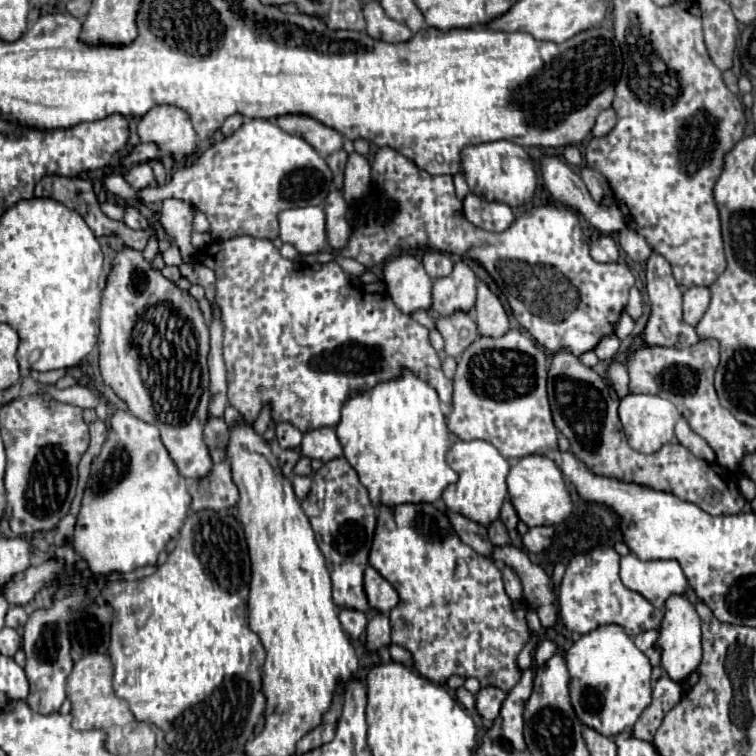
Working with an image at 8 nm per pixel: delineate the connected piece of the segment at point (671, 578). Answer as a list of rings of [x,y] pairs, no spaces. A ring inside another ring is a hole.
[[[630,553],[620,559],[620,579],[660,609],[670,595],[686,591],[686,577],[678,561],[640,561]]]

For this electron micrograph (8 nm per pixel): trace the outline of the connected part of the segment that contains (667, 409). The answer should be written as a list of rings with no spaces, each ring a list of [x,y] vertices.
[[[630,393],[620,401],[620,421],[622,421],[624,433],[628,437],[630,447],[640,453],[654,453],[662,445],[670,443],[674,439],[674,425],[678,421],[678,417],[680,417],[678,409],[668,399],[662,399],[656,395]]]

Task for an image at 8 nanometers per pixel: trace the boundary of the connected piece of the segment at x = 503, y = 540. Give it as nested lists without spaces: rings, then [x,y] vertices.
[[[500,519],[492,521],[488,525],[488,537],[492,541],[492,545],[508,545],[510,543],[510,537],[508,537],[508,531],[504,527],[504,523]]]

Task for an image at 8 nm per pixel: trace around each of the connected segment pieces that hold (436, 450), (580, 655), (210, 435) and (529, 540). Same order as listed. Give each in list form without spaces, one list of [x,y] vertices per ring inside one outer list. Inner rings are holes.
[[[402,369],[396,381],[384,381],[350,397],[342,407],[336,435],[344,445],[344,457],[368,489],[372,505],[432,503],[442,497],[448,483],[458,479],[446,465],[450,433],[438,393],[408,369]]]
[[[600,625],[582,635],[566,651],[566,663],[570,673],[570,703],[582,725],[614,737],[632,727],[650,705],[652,667],[620,625]]]
[[[210,417],[208,423],[206,423],[206,427],[204,427],[204,443],[212,451],[216,451],[216,449],[226,449],[228,439],[230,439],[230,429],[224,423],[224,419]]]
[[[532,527],[532,529],[522,537],[524,549],[530,551],[530,553],[540,553],[540,551],[544,551],[544,549],[550,545],[552,535],[554,535],[554,527]]]

